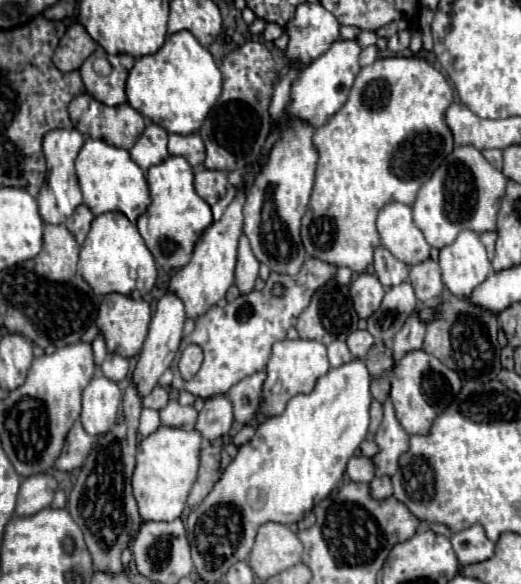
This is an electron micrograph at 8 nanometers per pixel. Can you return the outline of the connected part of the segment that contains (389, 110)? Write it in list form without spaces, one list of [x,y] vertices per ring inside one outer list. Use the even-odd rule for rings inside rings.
[[[377,59],[357,73],[347,103],[329,119],[329,123],[315,129],[313,135],[319,161],[311,201],[301,221],[301,241],[309,257],[337,267],[343,265],[357,273],[365,271],[373,261],[373,249],[379,245],[379,233],[375,227],[379,209],[389,201],[413,205],[419,187],[441,165],[443,157],[453,151],[453,137],[443,121],[443,113],[451,101],[453,93],[445,77],[425,59]]]

